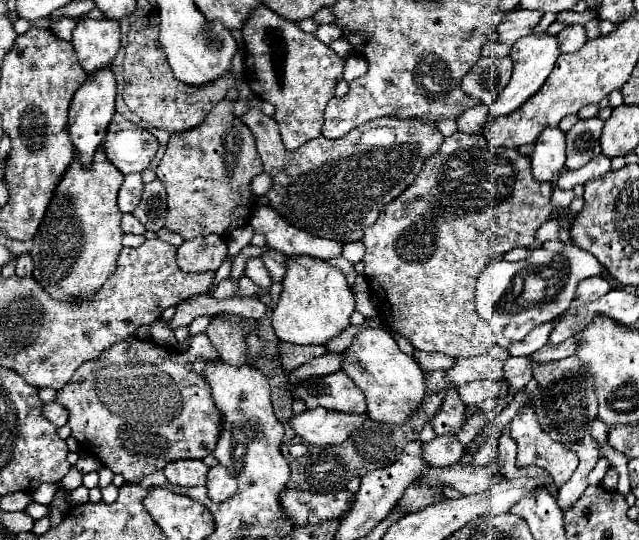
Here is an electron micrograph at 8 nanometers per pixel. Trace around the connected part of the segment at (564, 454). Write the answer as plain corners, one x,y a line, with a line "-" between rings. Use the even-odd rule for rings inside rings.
526,405
512,421
510,421
510,435
518,445
518,467
528,467
528,465
538,465
542,469
546,469
550,475
554,475
556,487
562,487
570,477
572,471
578,467
578,455
574,455
574,451
570,451
566,445
552,441
542,429
540,423
536,421
536,411
532,405

